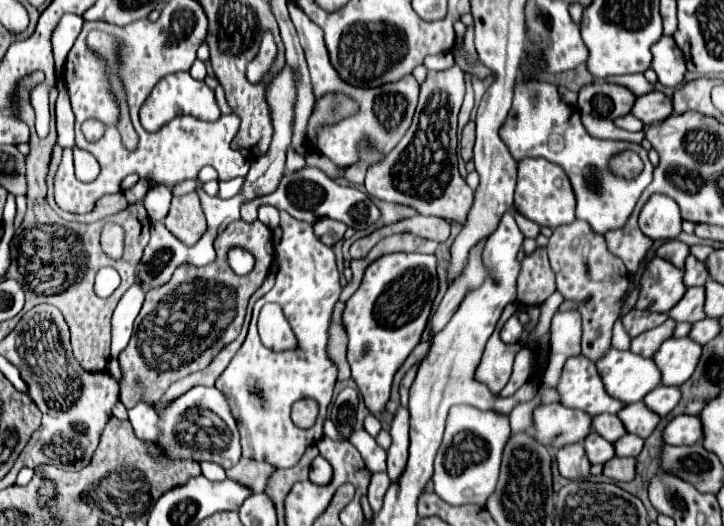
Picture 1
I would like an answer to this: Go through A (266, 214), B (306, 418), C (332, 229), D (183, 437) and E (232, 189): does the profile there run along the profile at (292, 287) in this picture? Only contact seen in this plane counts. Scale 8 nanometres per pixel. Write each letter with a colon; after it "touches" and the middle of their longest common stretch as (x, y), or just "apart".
A: touches (279, 218)
B: touches (316, 417)
C: touches (319, 237)
D: touches (233, 415)
E: apart

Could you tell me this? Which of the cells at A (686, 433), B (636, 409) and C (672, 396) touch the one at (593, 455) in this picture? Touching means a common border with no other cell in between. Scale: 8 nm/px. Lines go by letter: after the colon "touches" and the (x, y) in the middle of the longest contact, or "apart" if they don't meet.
A: apart
B: apart
C: apart

